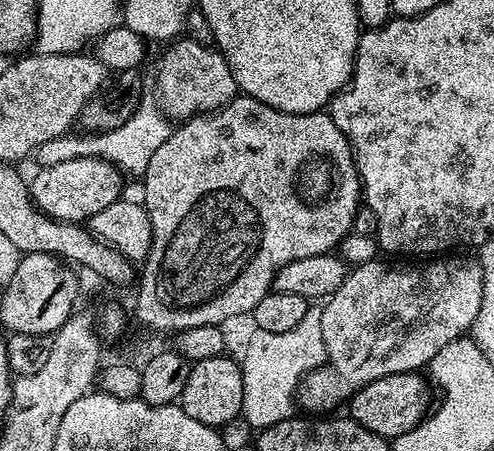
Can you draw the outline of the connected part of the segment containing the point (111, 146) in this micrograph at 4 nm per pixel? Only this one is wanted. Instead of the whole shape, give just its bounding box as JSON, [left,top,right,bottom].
[36,102,172,173]

